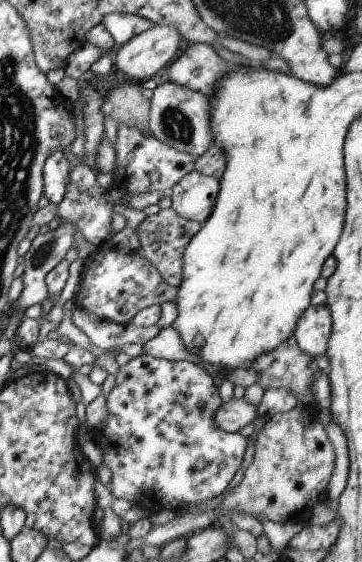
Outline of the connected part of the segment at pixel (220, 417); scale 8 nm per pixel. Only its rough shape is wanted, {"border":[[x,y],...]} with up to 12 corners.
{"border":[[231,398],[214,413],[217,429],[238,432],[255,419],[256,407]]}

